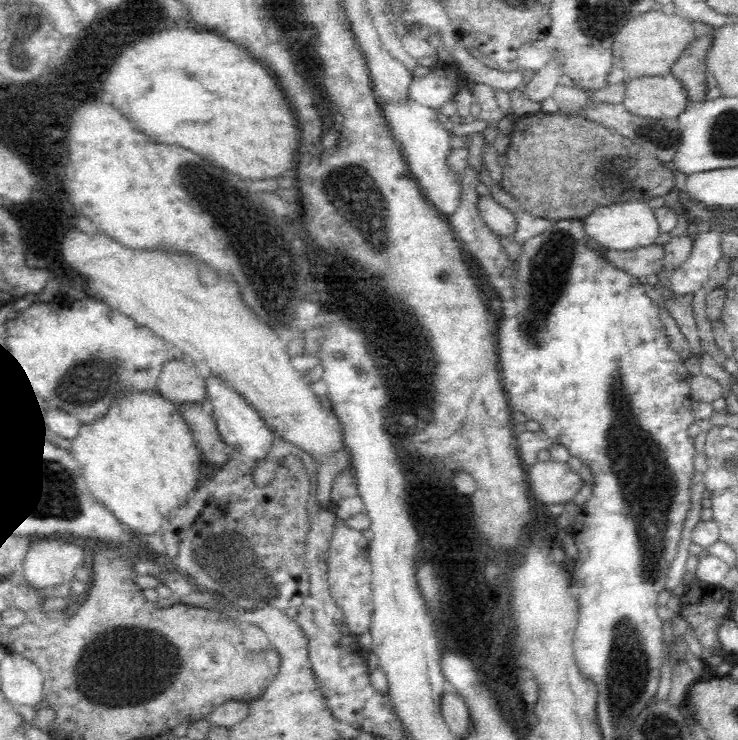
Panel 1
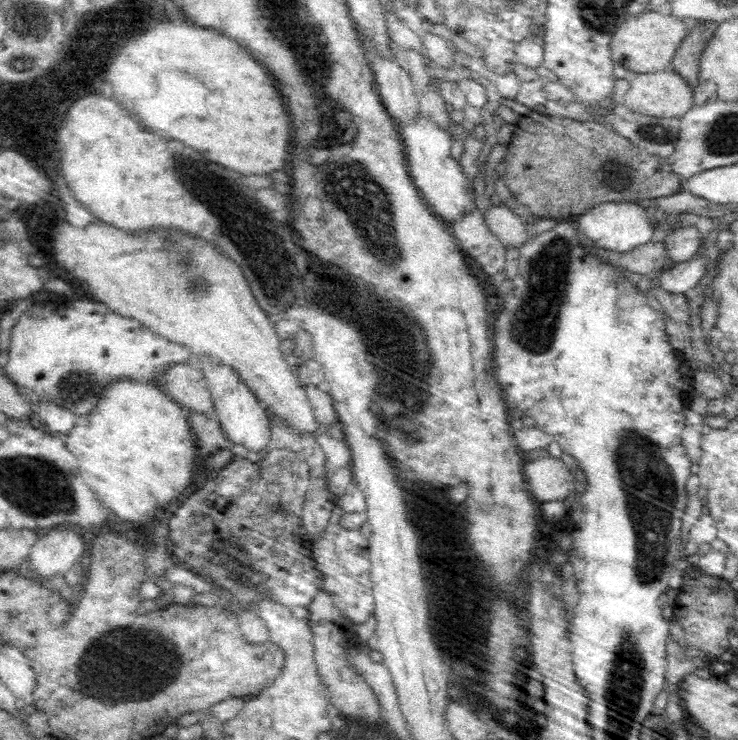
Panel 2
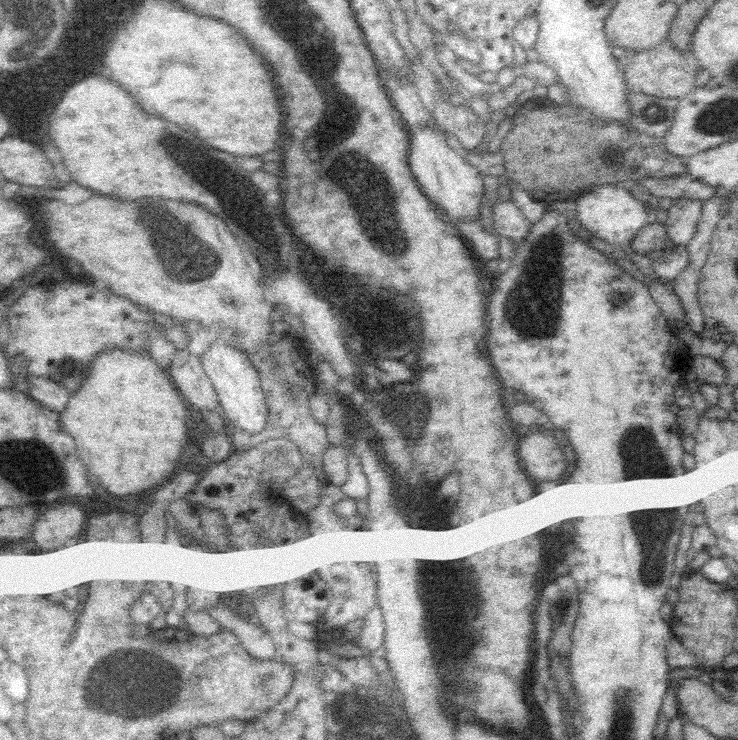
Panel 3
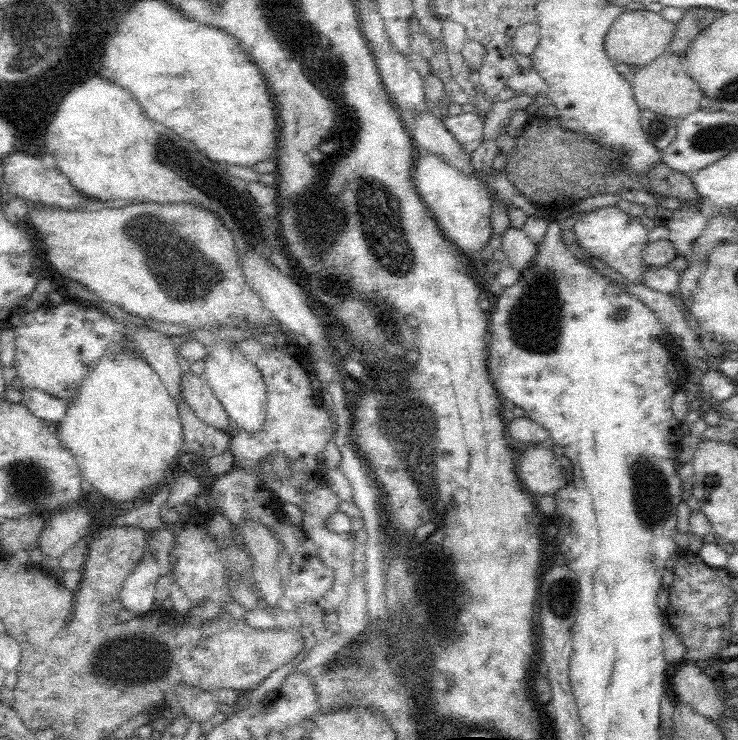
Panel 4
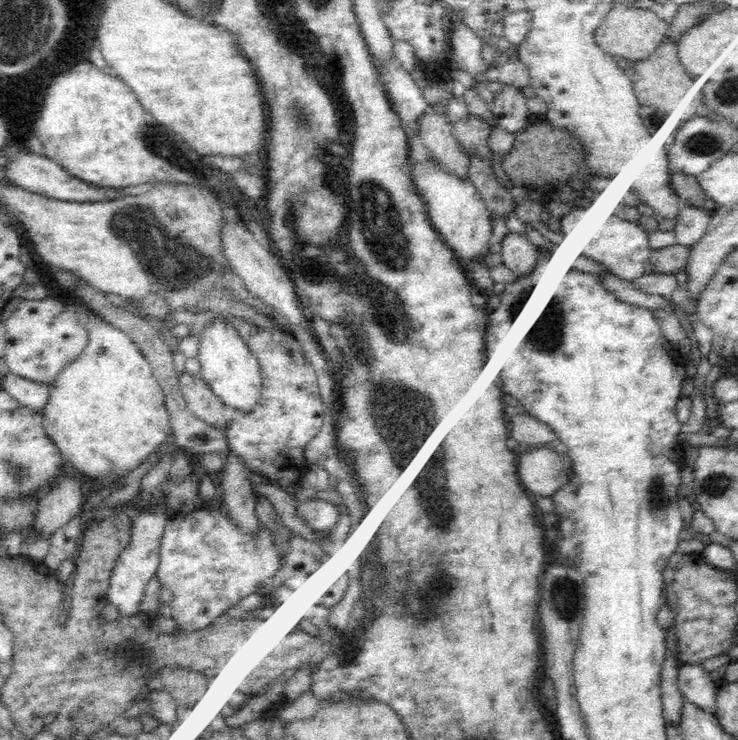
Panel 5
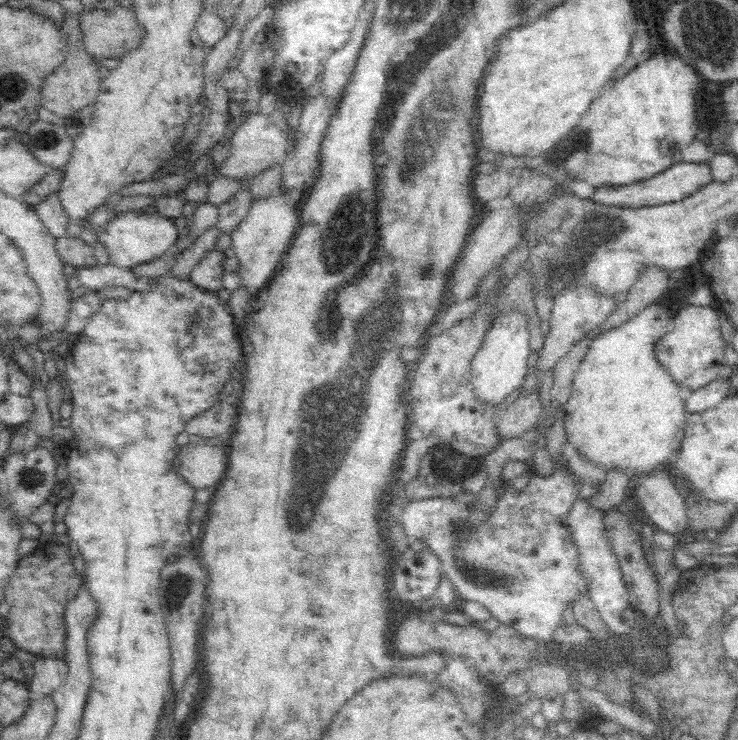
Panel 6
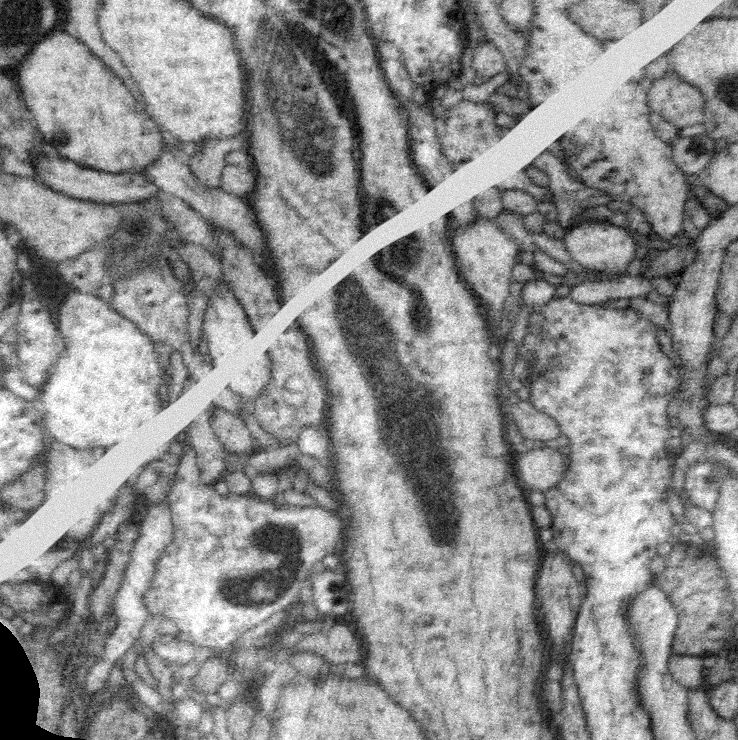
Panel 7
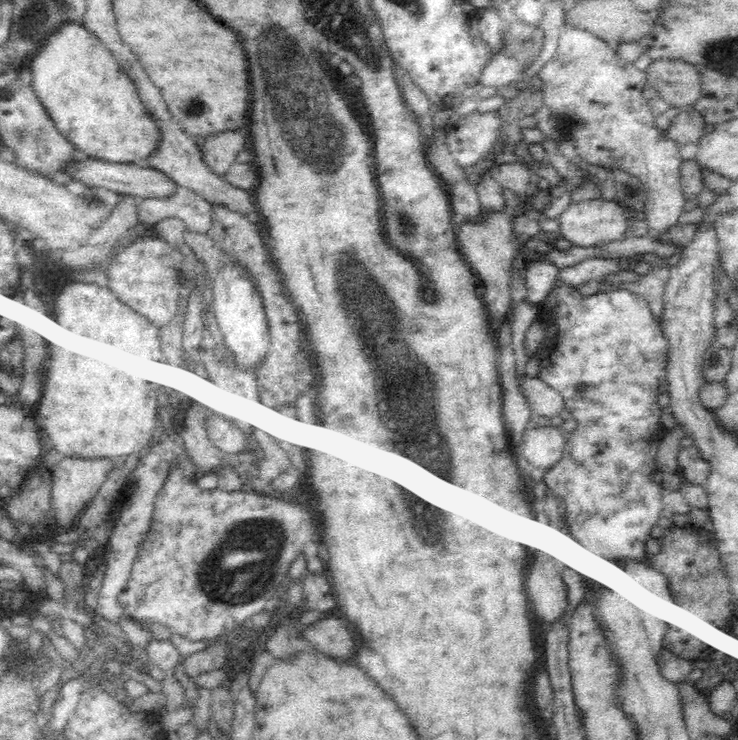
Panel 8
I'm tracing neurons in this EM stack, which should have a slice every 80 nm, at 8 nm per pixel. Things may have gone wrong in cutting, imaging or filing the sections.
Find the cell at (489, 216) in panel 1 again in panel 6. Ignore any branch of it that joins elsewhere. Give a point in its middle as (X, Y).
(207, 275)

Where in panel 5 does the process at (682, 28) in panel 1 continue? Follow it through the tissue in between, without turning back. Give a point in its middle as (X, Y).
(629, 33)

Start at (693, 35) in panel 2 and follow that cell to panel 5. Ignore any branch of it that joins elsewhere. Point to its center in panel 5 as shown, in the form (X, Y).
(689, 14)

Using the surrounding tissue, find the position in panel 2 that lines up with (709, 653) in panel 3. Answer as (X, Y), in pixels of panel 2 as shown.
(708, 644)

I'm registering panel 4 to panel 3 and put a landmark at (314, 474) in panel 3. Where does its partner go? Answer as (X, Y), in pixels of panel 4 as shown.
(315, 485)

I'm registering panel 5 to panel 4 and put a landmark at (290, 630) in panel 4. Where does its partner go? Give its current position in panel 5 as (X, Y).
(298, 637)

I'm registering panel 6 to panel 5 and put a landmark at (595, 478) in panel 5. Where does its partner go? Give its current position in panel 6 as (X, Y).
(148, 474)

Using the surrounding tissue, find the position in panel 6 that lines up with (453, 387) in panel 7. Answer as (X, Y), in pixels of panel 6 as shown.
(289, 381)

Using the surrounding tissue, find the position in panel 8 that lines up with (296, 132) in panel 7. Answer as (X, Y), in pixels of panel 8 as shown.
(306, 136)

